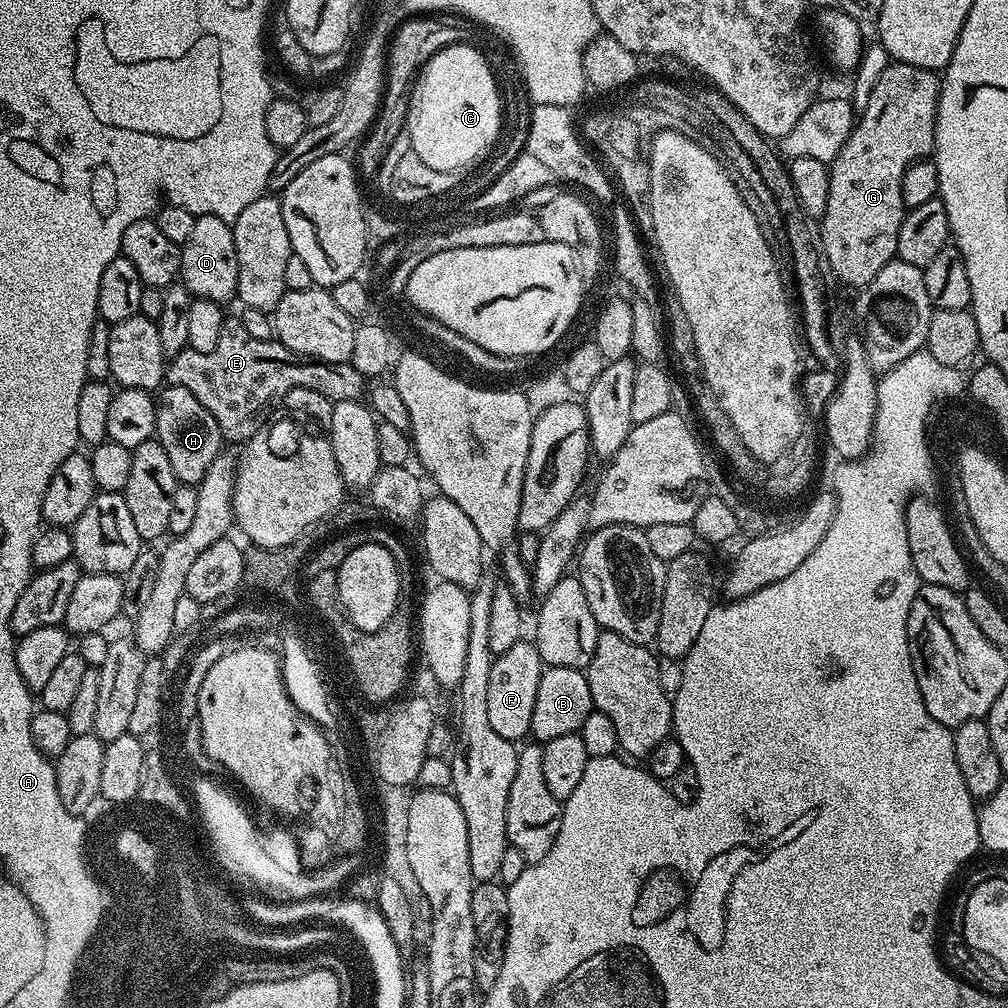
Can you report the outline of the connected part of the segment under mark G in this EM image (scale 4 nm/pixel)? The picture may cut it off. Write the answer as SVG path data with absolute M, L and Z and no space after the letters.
M899 62L889 63L878 78L872 92L867 93L868 105L859 113L852 133L841 152L830 163L830 198L818 224L818 243L826 268L853 290L865 288L892 260L897 259L898 230L902 230L905 207L902 198L902 178L909 164L931 157L934 152L934 126L940 97L941 77L933 69L919 68Z

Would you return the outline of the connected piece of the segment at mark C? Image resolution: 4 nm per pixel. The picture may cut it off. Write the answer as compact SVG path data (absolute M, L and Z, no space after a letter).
M467 42L459 44L452 44L448 48L443 48L438 54L434 54L434 58L430 58L421 70L420 75L416 77L412 85L412 94L408 98L408 118L406 121L406 140L418 158L426 162L433 170L444 172L460 172L467 170L477 163L487 153L488 149L492 147L492 143L498 138L500 133L500 91L496 89L496 75L492 72L492 65L489 57L483 56L476 48L471 48Z

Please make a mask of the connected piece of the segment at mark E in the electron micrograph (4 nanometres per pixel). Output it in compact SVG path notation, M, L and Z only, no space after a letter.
M239 318L225 319L222 338L218 338L218 346L214 346L210 354L187 347L167 361L167 383L186 386L186 390L214 414L214 422L218 422L225 441L247 441L257 427L260 411L270 407L275 400L277 403L292 388L318 390L318 394L326 394L333 402L361 399L366 380L356 373L352 363L327 364L288 354L284 364L272 364L268 368L268 347L269 341L253 338Z

